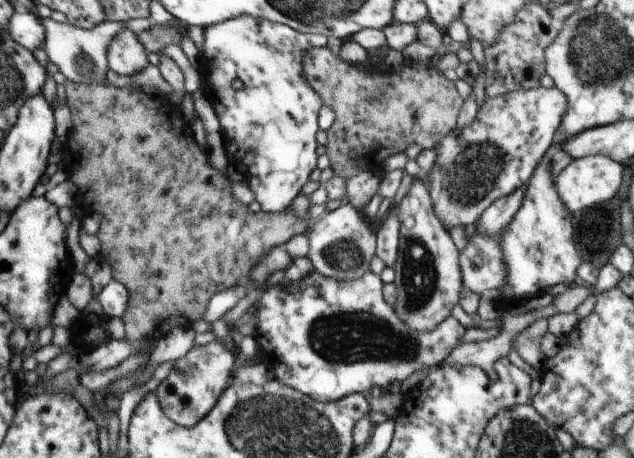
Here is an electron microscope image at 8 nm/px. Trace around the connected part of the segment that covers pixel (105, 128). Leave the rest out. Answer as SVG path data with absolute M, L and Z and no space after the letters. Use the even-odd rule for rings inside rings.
M69 79L67 83L63 83L67 89L67 105L71 109L74 127L69 147L69 155L65 157L65 167L69 171L69 161L81 161L81 165L77 165L77 169L73 169L71 180L75 183L77 193L75 202L85 214L92 212L100 213L104 220L102 221L98 236L102 239L102 249L99 255L102 264L111 265L115 278L124 282L131 293L131 305L127 309L127 313L120 317L124 327L123 341L136 342L154 340L169 333L174 326L182 326L190 328L191 323L202 319L205 313L205 307L209 303L209 299L215 293L219 293L224 289L229 289L238 279L243 279L244 275L250 271L251 266L260 260L260 257L268 252L269 248L284 245L287 240L291 240L297 234L303 234L308 229L308 216L300 218L293 216L289 209L285 209L281 213L267 213L263 211L249 212L247 206L239 203L229 193L229 181L223 175L223 172L213 171L207 165L207 157L203 153L203 149L197 145L193 129L189 125L189 121L185 119L185 115L181 113L181 107L163 99L163 96L150 96L142 91L135 91L134 88L114 88L107 85L106 80L102 80L99 84L78 84Z

